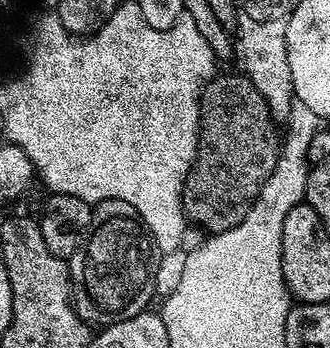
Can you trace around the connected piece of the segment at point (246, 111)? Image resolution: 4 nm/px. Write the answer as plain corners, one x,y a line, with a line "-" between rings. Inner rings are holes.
244,75
214,76
201,94
201,106
205,108
201,153
193,177
183,187
181,202
186,222
212,235
235,227
251,211
263,183
275,171
283,141
263,95

